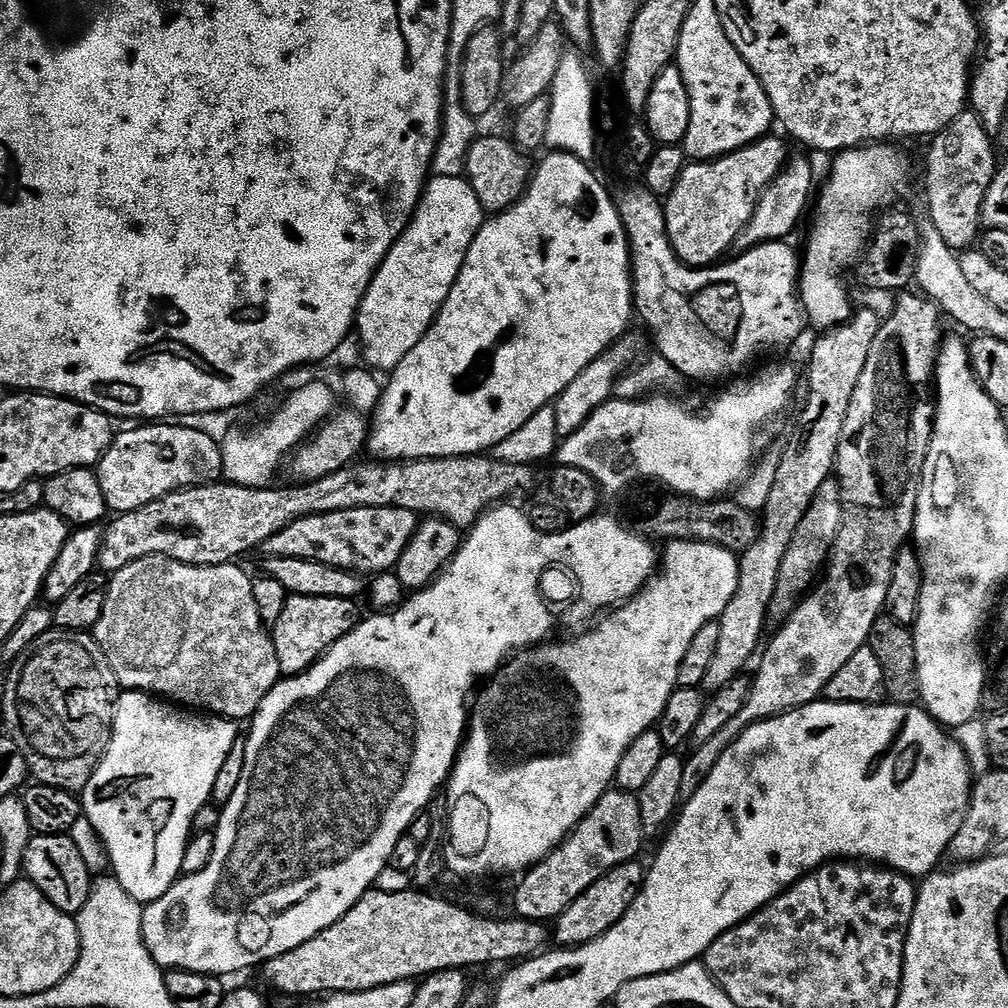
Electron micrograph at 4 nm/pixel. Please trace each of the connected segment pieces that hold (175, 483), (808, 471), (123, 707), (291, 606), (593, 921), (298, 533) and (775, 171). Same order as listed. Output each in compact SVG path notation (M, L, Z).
M148 422L143 426L132 426L129 432L124 432L113 439L110 450L106 450L106 454L101 458L98 467L95 469L98 478L98 486L102 486L102 498L106 498L106 506L109 513L119 514L123 512L136 511L139 508L146 507L156 499L162 499L171 492L182 491L186 488L198 487L203 484L214 484L221 479L224 467L222 466L222 454L220 453L220 444L208 432L203 432L200 428L187 428L184 422Z
M864 308L853 314L845 324L837 324L817 335L820 337L808 360L808 398L796 420L796 429L793 430L788 445L784 452L779 453L778 474L774 474L770 499L766 501L759 517L758 538L746 551L739 553L738 590L734 590L734 598L730 598L730 603L726 605L726 610L722 610L718 621L718 647L710 662L710 670L706 670L702 685L705 693L715 694L723 690L730 681L743 673L740 671L748 663L753 663L754 657L761 651L774 590L778 590L782 558L786 558L786 550L790 550L790 542L794 542L794 530L798 530L802 518L806 518L806 510L810 510L814 494L818 494L822 482L833 475L838 438L842 438L846 410L850 410L854 386L858 386L858 377L866 366L866 357L870 355L870 346L874 346L874 338L878 338L881 323L882 316Z
M121 691L108 749L82 793L82 812L105 844L114 879L141 905L162 898L180 879L182 858L194 832L192 823L198 810L212 800L218 770L222 770L222 762L226 762L230 750L238 743L236 728L233 721L222 716L185 710L155 694Z
M289 595L278 622L271 625L270 635L274 642L274 654L278 654L278 666L285 677L301 676L308 668L313 668L321 658L333 648L346 634L350 634L358 623L356 600L346 598L306 598Z
M634 859L614 866L614 870L598 878L598 882L590 886L590 890L582 890L582 894L578 894L578 898L574 898L574 902L570 902L566 910L562 910L562 914L554 921L554 927L556 927L554 940L557 940L560 948L577 948L586 942L594 942L594 938L606 934L610 926L618 926L618 922L622 922L622 914L630 910L634 898L644 885L646 868L640 863L639 859Z
M351 508L330 514L314 514L290 522L286 530L265 540L265 557L302 558L322 562L326 566L341 568L357 574L391 572L402 558L402 550L414 538L418 527L417 513L401 508Z
M769 134L716 160L685 163L678 186L674 186L664 204L666 230L676 257L692 268L715 265L725 255L723 252L735 245L764 189L775 182L789 159L787 146L776 134Z

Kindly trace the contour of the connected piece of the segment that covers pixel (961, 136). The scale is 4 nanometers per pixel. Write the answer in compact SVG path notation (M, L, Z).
M965 110L950 122L935 136L931 137L928 148L928 157L924 160L924 196L928 199L928 216L930 227L938 230L938 235L946 246L957 250L968 250L979 241L984 219L982 218L982 206L986 202L986 194L996 177L998 159L996 160L996 148L992 145L993 137L982 126L978 114L971 110Z

